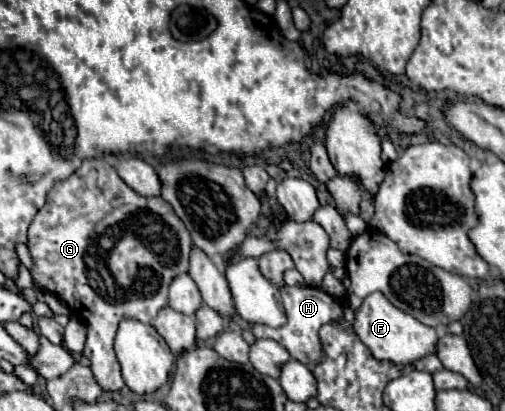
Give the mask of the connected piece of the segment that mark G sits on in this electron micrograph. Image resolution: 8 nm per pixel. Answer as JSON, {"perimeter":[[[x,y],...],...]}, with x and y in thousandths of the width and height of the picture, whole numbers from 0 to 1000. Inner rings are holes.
{"perimeter":[[[206,384],[166,389],[158,418],[150,414],[135,438],[111,443],[95,472],[91,496],[75,511],[55,555],[55,608],[67,628],[63,672],[79,706],[111,715],[170,793],[166,866],[182,881],[182,905],[206,949],[238,949],[246,939],[238,886],[226,861],[226,818],[234,788],[250,774],[281,788],[301,788],[309,764],[333,745],[333,701],[349,672],[372,662],[376,613],[384,594],[341,501],[317,477],[285,482],[269,472]]]}

